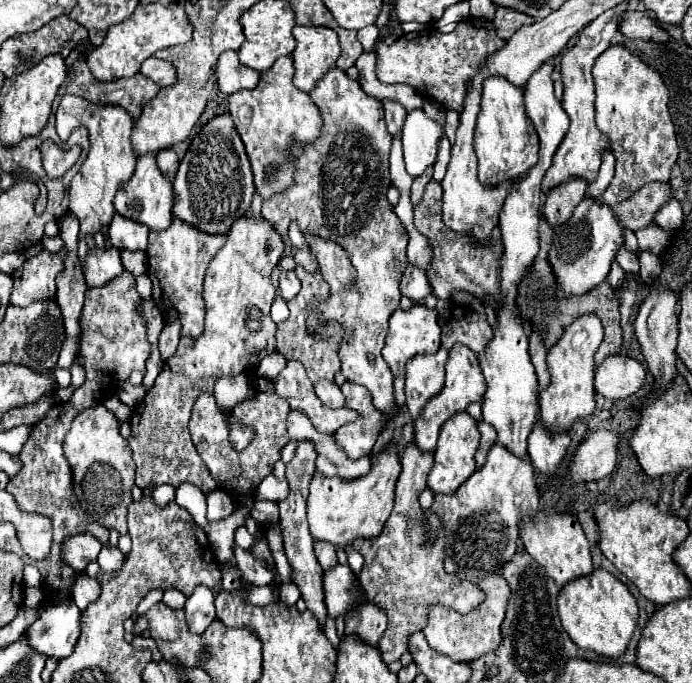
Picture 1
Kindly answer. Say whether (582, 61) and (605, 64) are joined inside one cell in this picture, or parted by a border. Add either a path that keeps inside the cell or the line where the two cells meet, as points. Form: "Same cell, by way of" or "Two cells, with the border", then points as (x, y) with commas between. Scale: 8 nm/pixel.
Two cells, with the border (611, 144), (610, 138), (606, 137), (595, 124), (595, 85), (592, 77), (592, 67), (596, 59), (610, 45), (617, 42)

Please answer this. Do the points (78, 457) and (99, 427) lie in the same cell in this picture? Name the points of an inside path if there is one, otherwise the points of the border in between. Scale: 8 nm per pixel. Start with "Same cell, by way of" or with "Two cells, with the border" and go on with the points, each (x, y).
Same cell, by way of (80, 456)

